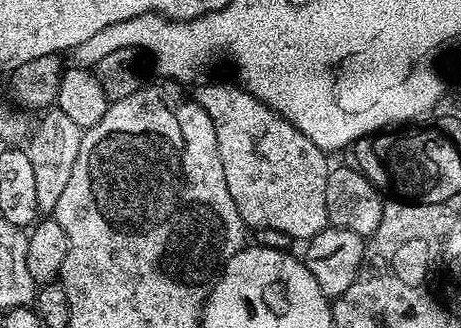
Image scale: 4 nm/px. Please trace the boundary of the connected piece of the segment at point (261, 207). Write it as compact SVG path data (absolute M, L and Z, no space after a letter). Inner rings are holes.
M210 81L199 87L196 100L204 107L204 111L208 111L212 127L216 127L216 147L220 151L220 163L224 163L224 179L228 183L232 203L236 203L236 211L240 211L247 230L271 229L280 231L291 239L313 239L328 225L326 192L332 165L331 162L326 162L327 154L316 147L316 143L312 143L312 139L308 139L308 135L299 131L292 122L280 116L271 105L256 99L241 84L233 84Z

